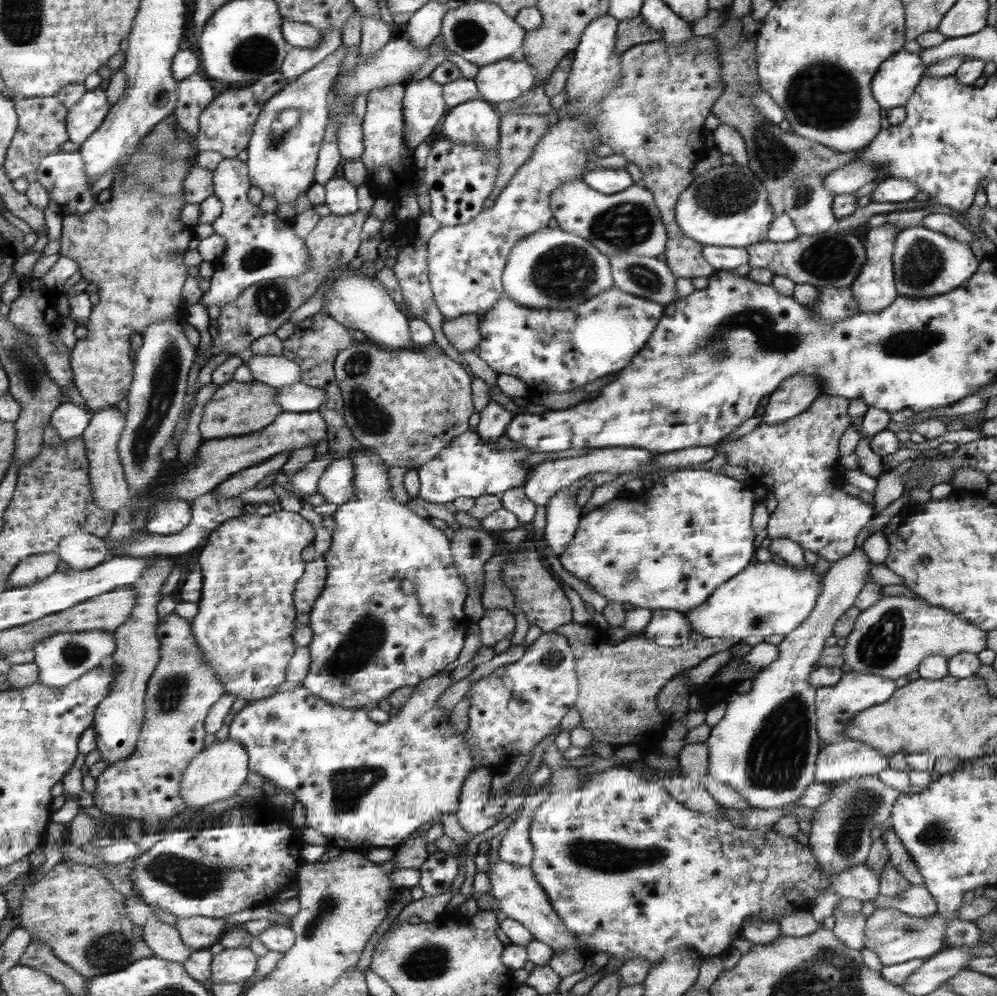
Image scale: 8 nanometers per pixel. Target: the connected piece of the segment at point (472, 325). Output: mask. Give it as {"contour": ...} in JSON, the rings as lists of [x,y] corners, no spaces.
{"contour":[[[463,315],[453,319],[442,319],[441,330],[447,342],[460,353],[474,351],[480,343],[477,315]]]}

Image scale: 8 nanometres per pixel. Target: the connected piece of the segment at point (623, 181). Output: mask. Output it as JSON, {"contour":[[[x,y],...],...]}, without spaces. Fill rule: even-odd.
{"contour":[[[593,168],[581,179],[591,190],[603,195],[613,195],[632,185],[625,169]]]}

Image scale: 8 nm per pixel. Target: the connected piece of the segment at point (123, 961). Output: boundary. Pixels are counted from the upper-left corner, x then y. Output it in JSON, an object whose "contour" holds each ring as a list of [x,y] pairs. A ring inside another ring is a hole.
{"contour":[[[68,860],[58,863],[42,879],[25,887],[22,920],[18,926],[29,932],[31,941],[47,943],[63,962],[92,979],[126,969],[142,958],[155,956],[154,950],[146,943],[143,929],[133,923],[126,910],[126,896],[109,882],[103,870]]]}

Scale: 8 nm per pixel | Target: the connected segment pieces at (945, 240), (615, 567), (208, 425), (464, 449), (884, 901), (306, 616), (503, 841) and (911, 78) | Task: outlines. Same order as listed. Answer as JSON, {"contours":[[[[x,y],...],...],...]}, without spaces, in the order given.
{"contours":[[[[907,228],[895,237],[892,266],[897,296],[903,298],[933,298],[945,294],[973,276],[977,260],[967,244],[961,244],[945,234],[927,228]]],[[[673,469],[663,476],[657,478],[649,488],[644,488],[640,492],[623,491],[621,496],[615,496],[600,507],[594,508],[591,512],[587,512],[580,517],[575,532],[568,542],[566,549],[558,554],[559,562],[563,566],[563,570],[575,576],[577,580],[585,582],[593,592],[597,592],[599,596],[603,596],[605,600],[613,600],[613,602],[629,602],[634,607],[646,608],[647,610],[676,610],[679,613],[688,611],[694,606],[701,605],[710,594],[722,585],[723,582],[729,581],[737,573],[741,573],[746,568],[754,556],[753,552],[753,534],[751,534],[751,510],[756,505],[753,500],[753,493],[749,492],[741,482],[724,474],[717,474],[714,470],[693,470],[693,469]]],[[[249,378],[247,381],[231,380],[215,388],[211,400],[205,404],[199,423],[203,439],[240,437],[257,432],[273,422],[274,414],[281,414],[282,408],[276,401],[276,388]]],[[[467,430],[439,451],[435,458],[416,468],[420,482],[419,498],[433,504],[445,504],[455,498],[477,498],[483,495],[499,497],[507,489],[522,486],[531,467],[522,467],[519,462],[529,455],[529,450],[518,443],[511,447],[484,445],[476,431]]],[[[907,885],[905,890],[892,897],[877,894],[872,902],[877,902],[878,906],[894,908],[915,918],[925,918],[936,913],[934,900],[924,885]]],[[[316,557],[307,562],[306,572],[298,578],[293,592],[294,609],[297,611],[296,626],[307,625],[310,621],[310,610],[325,588],[326,576],[326,562],[322,558]]],[[[536,791],[527,794],[522,800],[522,808],[515,820],[509,824],[501,837],[498,847],[498,858],[507,864],[529,866],[533,860],[534,847],[530,842],[530,825],[534,810],[546,800],[545,794]]],[[[901,49],[879,65],[871,94],[884,109],[904,107],[926,67],[918,54]]]]}

